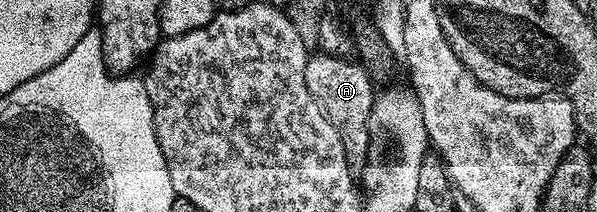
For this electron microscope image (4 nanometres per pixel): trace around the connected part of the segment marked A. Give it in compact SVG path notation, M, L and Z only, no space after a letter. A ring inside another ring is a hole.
M313 54L307 62L305 81L307 90L311 90L323 114L327 114L331 126L335 126L339 139L343 141L349 165L358 166L357 164L363 163L369 156L371 135L368 115L371 114L375 99L375 85L364 65L344 56Z

